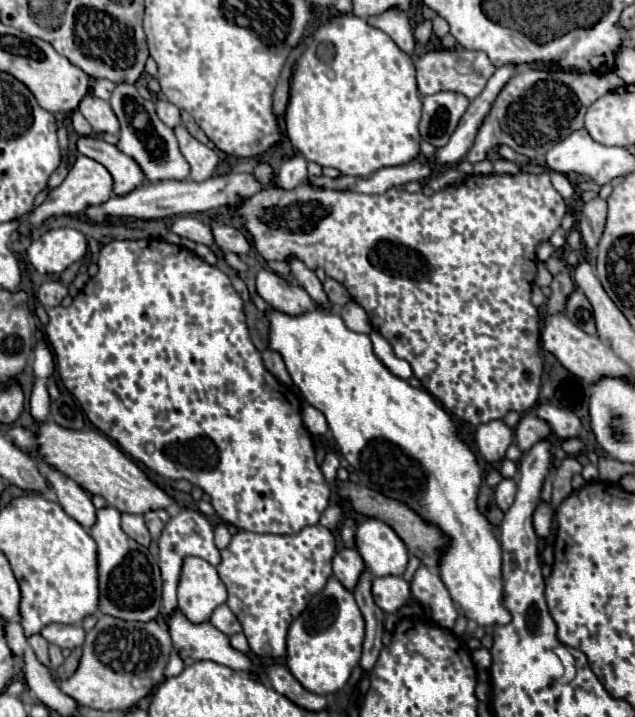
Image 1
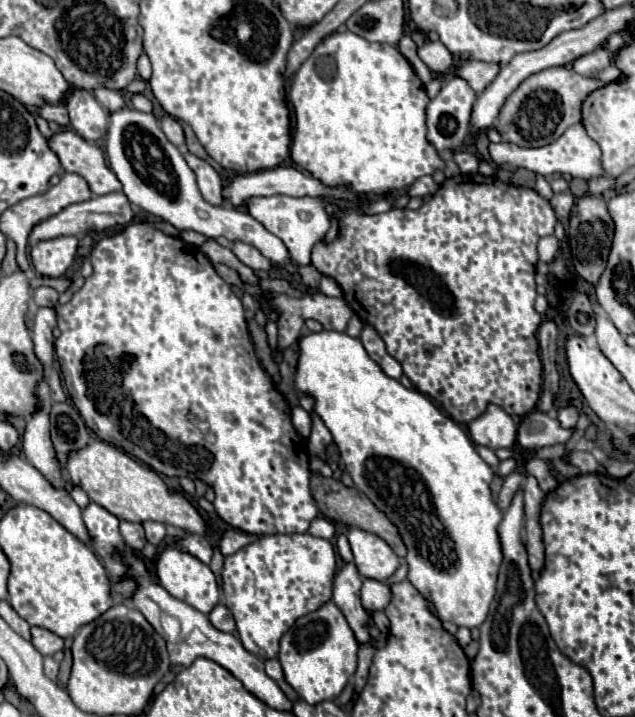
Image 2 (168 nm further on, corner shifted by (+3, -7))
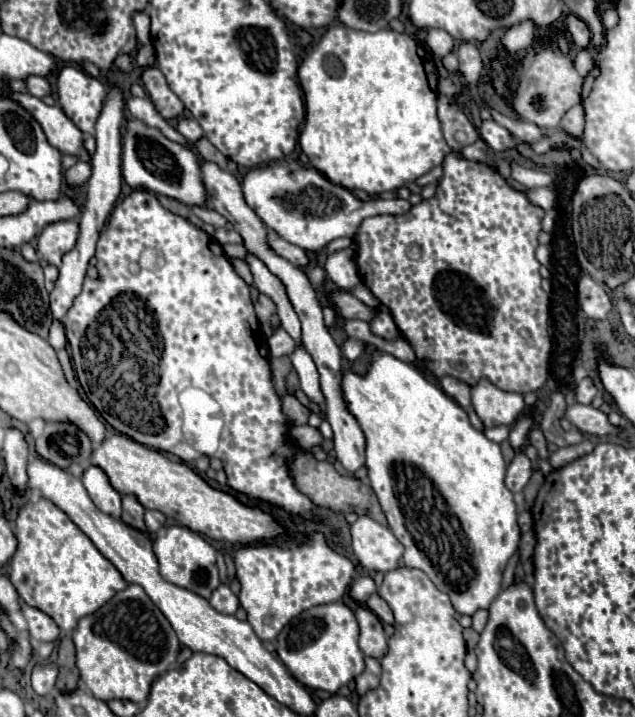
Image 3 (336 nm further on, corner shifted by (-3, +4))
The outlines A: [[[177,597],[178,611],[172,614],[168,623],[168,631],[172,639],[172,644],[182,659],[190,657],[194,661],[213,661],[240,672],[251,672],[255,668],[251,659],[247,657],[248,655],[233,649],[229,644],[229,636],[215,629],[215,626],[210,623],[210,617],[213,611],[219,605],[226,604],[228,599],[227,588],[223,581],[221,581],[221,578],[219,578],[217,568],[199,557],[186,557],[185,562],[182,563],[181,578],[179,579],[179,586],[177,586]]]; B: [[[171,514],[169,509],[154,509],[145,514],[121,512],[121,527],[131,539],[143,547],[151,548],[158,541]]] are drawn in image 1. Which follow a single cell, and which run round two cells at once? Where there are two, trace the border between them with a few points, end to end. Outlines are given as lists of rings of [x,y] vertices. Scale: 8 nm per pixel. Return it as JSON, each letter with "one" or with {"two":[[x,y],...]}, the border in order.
{"A":{"two":[[178,611],[191,622],[209,622]]},"B":{"two":[[143,514],[144,523],[153,542]]}}

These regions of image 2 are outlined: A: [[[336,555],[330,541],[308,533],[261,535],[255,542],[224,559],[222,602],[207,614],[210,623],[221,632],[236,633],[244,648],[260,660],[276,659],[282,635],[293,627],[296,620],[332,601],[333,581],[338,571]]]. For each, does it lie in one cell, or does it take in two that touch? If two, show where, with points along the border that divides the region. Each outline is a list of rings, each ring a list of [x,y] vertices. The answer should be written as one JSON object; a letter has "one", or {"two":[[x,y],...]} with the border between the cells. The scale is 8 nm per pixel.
{"A":{"two":[[221,602],[232,614],[236,632]]}}

